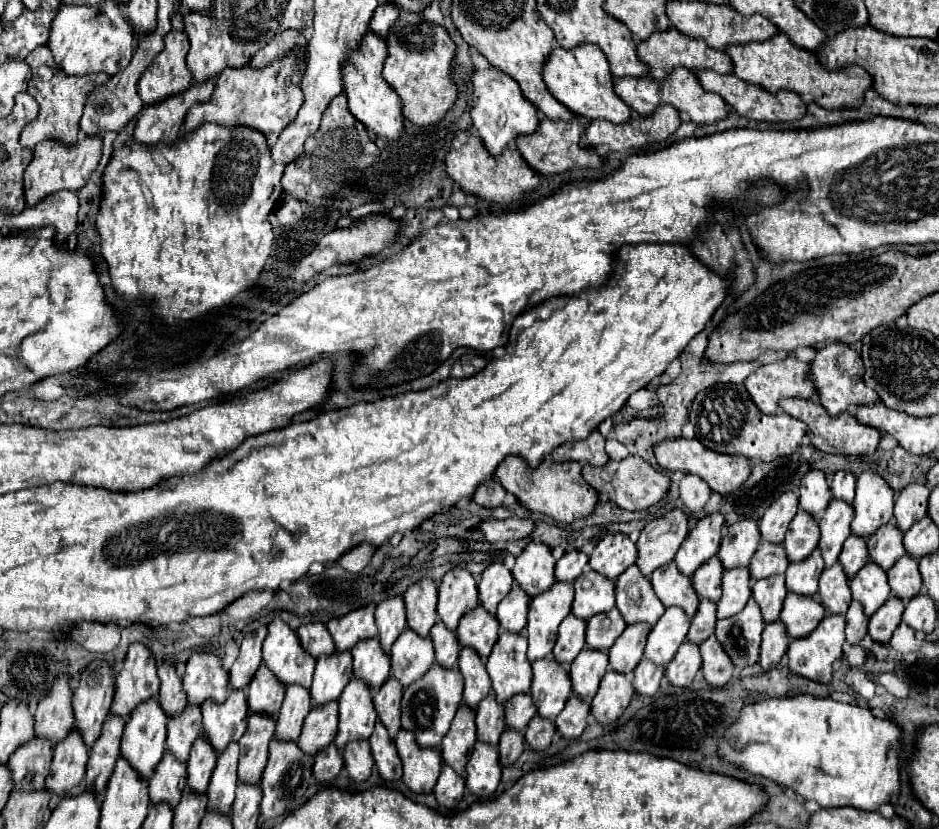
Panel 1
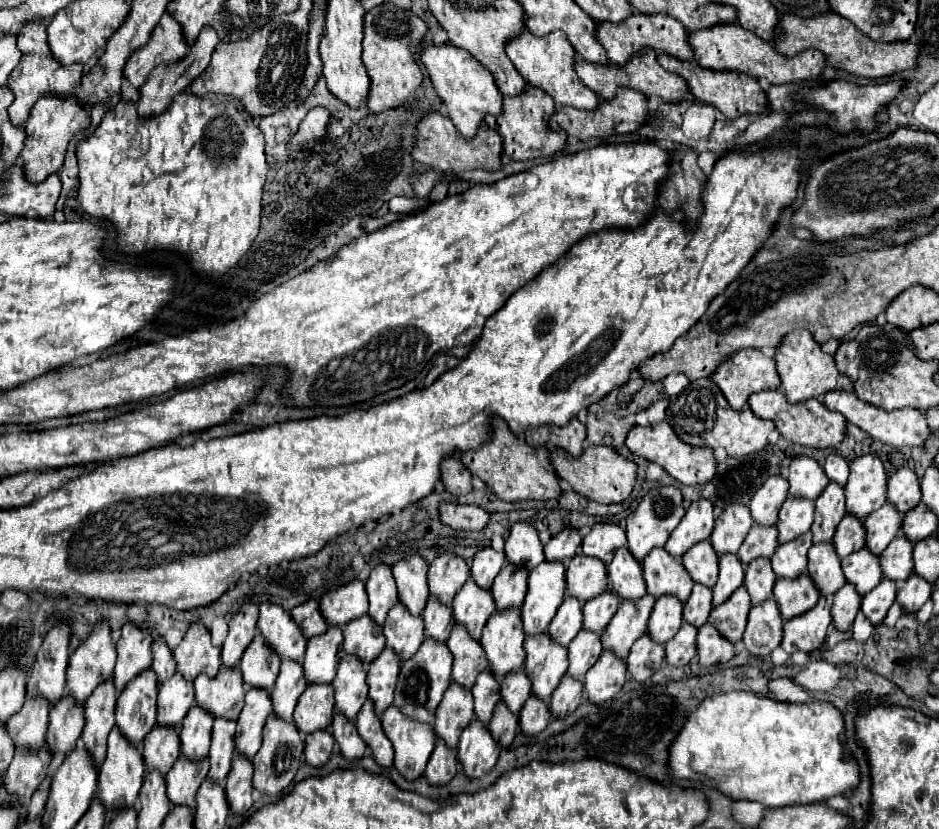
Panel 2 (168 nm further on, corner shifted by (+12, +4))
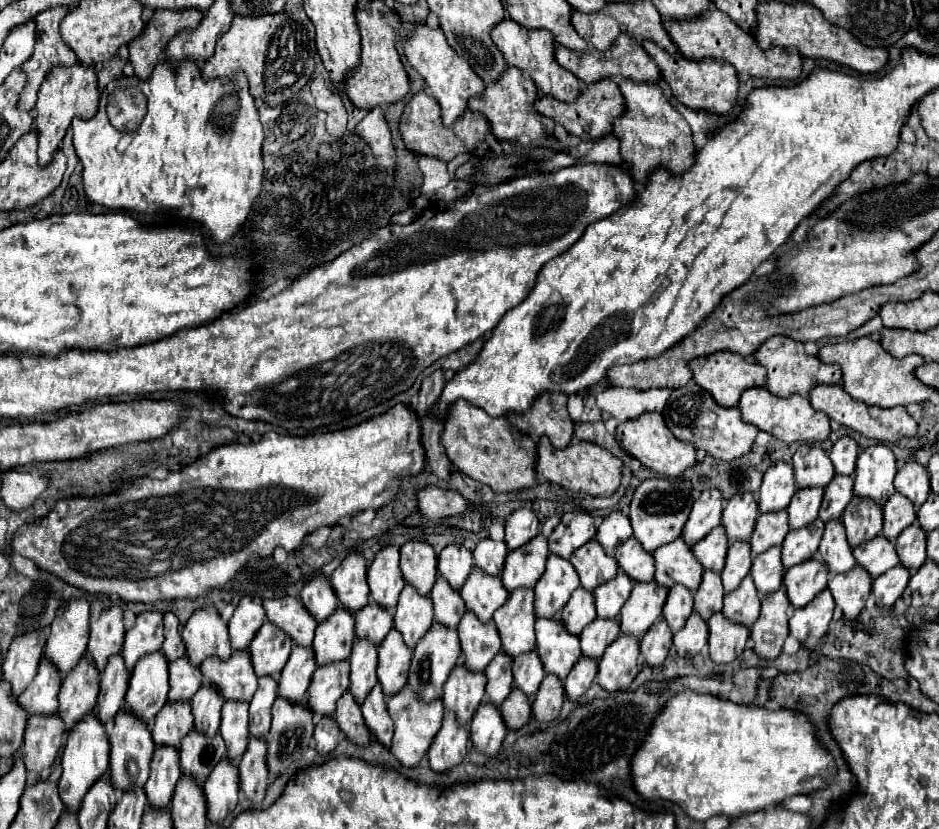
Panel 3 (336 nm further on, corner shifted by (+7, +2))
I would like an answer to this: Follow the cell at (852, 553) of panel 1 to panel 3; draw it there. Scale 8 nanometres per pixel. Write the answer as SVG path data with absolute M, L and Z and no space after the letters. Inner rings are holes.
M855 496L847 510L843 510L843 524L847 528L847 540L851 546L857 546L863 540L875 538L883 528L883 508L871 498Z

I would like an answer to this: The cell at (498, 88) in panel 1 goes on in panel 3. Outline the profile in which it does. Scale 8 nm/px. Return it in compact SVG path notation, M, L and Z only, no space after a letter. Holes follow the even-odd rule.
M427 24L417 26L411 32L411 36L403 42L403 52L409 64L427 82L433 98L439 102L441 118L445 126L451 126L467 110L467 100L471 96L479 96L483 92L483 86L485 86L483 80L471 70L471 66L467 66L463 58L459 58L459 54L455 54L455 50L451 50L441 28L429 28Z

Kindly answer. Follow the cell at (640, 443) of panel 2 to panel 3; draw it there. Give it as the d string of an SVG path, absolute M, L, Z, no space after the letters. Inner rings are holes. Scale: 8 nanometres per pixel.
M643 412L641 416L619 424L615 436L617 436L617 440L621 442L621 446L625 448L627 454L631 454L645 468L649 468L657 474L679 478L687 468L691 468L695 464L695 446L677 440L671 434L671 430L667 430L663 416L657 414L657 412Z

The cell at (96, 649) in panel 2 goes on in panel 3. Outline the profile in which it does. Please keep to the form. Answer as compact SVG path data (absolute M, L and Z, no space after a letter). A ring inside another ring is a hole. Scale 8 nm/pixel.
M111 606L101 612L97 620L91 622L91 638L87 644L87 654L95 658L99 670L105 668L111 654L123 650L123 610L119 606Z

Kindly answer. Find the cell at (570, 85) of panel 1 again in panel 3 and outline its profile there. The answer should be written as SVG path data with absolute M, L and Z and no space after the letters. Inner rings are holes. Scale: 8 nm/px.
M505 18L497 26L493 26L491 38L493 38L495 46L501 50L507 64L523 70L525 74L529 74L529 78L535 82L535 86L541 94L549 94L549 96L563 100L563 102L573 102L579 96L579 92L581 92L579 80L571 72L563 70L557 64L555 42L553 42L553 36L547 30L527 30L525 26L519 26L515 20Z

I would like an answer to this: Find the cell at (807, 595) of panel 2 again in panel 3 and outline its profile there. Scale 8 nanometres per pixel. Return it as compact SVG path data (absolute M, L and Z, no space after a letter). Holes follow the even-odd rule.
M819 556L811 558L811 562L801 562L799 566L791 566L791 570L785 572L785 588L787 596L791 600L793 608L807 606L821 590L827 588L829 574L827 566L819 562Z

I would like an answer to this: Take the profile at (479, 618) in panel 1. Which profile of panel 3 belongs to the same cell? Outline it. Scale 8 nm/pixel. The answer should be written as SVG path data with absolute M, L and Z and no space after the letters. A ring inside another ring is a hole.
M473 568L467 582L461 588L461 596L471 612L477 614L481 622L489 622L499 606L507 602L509 594L503 590L499 576L483 574L483 570Z

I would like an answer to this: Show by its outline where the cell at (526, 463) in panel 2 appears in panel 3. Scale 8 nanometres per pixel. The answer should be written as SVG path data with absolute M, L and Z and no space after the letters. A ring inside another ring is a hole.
M455 400L447 410L443 426L441 444L453 466L463 474L491 486L495 492L513 492L537 484L535 442L527 434L515 430L507 418L491 418L481 408L465 400Z

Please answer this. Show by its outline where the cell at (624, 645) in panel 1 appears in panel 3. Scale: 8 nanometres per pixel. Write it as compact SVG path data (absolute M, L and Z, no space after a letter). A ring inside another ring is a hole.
M635 582L629 600L621 610L621 632L633 634L637 640L661 616L669 588L651 582Z

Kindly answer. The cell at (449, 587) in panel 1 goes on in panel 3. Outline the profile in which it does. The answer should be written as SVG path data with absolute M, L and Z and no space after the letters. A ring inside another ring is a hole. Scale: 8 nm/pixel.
M449 544L441 550L437 568L447 578L447 582L455 590L459 590L465 584L471 568L473 568L473 554L463 544Z

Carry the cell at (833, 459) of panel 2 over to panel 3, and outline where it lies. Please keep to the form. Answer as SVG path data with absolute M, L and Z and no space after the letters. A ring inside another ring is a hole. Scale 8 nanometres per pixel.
M841 436L841 438L833 444L833 448L831 448L831 452L829 452L829 458L831 458L833 466L835 466L835 472L851 476L853 470L855 470L857 454L859 454L857 442L855 442L853 438L849 438L849 436Z

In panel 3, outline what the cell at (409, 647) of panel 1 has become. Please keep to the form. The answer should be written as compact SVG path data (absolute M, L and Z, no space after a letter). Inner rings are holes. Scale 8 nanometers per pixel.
M405 586L395 608L395 628L403 634L409 648L415 648L419 638L433 624L433 606L429 596L421 596L413 586Z

